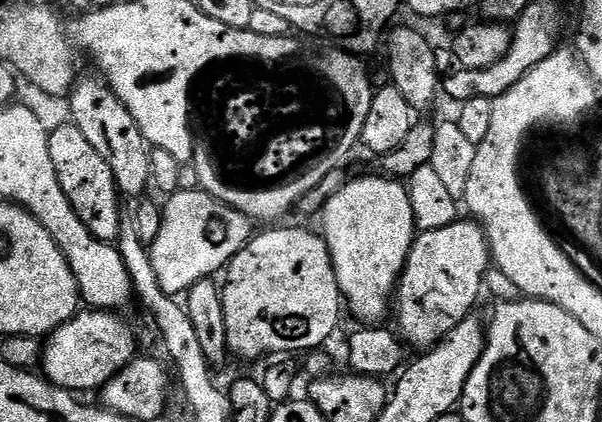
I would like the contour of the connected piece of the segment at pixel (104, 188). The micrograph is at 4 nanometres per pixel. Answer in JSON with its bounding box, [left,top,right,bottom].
[48,123,122,244]

